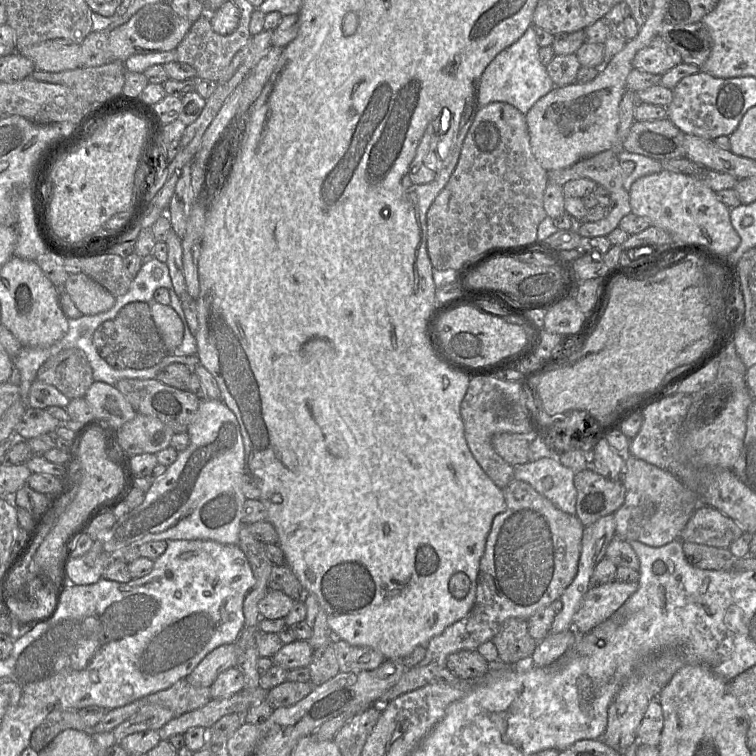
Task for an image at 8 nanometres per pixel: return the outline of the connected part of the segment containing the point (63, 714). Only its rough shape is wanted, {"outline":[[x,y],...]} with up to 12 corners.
{"outline":[[56,710],[30,737],[40,752],[62,731],[94,734],[79,710]]}

